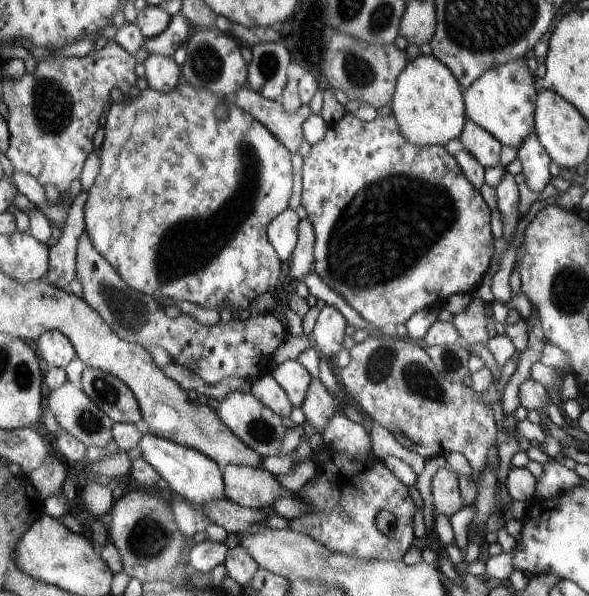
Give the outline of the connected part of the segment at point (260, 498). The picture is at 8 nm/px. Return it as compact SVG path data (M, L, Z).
M228 465L221 468L223 494L230 502L251 509L273 506L279 498L293 497L275 476L261 468Z

